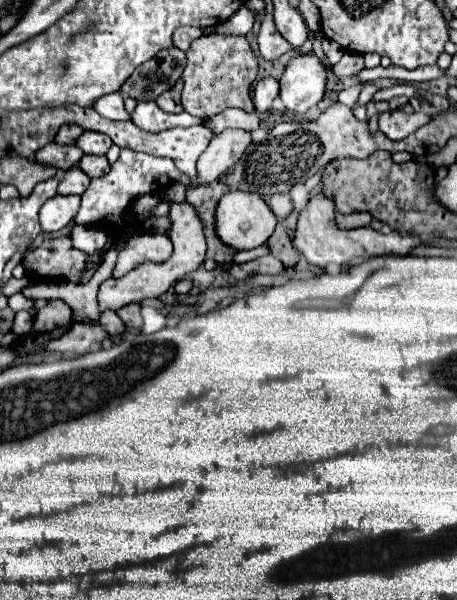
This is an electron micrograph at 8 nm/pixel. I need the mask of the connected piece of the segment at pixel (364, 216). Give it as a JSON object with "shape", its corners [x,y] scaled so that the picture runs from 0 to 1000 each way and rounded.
{"shape":[[[737,355],[737,375],[746,382],[781,382],[781,378],[803,378],[816,362],[807,355],[768,355],[768,358],[746,358]]]}

